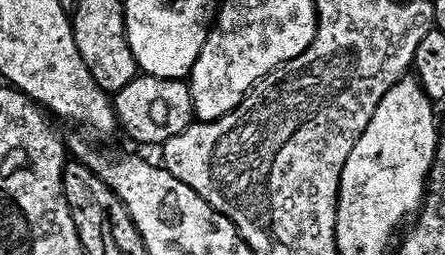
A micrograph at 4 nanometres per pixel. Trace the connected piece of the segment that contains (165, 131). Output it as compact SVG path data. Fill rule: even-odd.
M139 74L128 86L113 93L114 115L119 129L123 128L138 144L162 145L168 138L180 134L195 119L190 85L185 79L169 80Z

